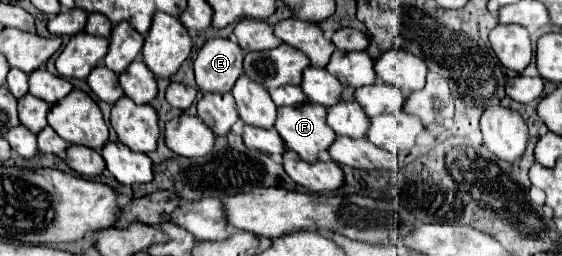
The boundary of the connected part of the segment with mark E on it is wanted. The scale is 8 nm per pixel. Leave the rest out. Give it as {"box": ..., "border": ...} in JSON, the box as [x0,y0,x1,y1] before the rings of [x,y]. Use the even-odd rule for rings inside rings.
{"box":[195,38,243,92],"border":[[[211,38],[195,58],[195,80],[201,92],[229,92],[241,76],[243,52],[229,38]]]}

